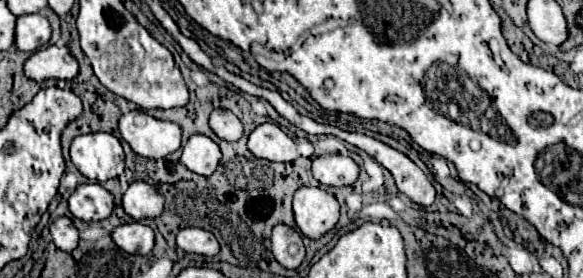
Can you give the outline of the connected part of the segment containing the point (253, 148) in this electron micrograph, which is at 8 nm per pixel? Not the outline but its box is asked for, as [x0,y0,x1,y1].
[248,123,300,163]

